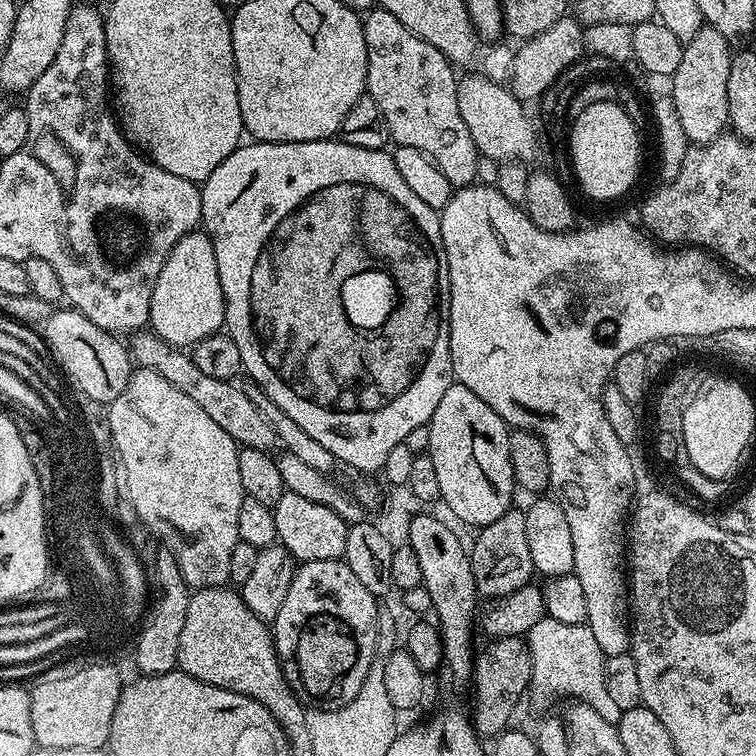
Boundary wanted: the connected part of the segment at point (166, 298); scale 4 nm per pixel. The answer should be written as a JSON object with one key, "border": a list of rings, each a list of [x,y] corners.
{"border":[[[188,232],[172,247],[158,282],[154,282],[148,318],[151,331],[175,348],[185,350],[225,327],[222,278],[218,278],[218,258],[214,258],[214,246],[207,232]]]}

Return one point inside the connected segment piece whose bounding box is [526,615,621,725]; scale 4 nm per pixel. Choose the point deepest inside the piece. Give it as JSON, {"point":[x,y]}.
{"point":[566,660]}

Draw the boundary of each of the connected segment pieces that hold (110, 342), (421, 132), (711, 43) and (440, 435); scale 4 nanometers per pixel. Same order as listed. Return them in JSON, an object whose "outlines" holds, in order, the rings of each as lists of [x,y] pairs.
{"outlines":[[[[64,306],[61,312],[53,311],[48,319],[43,321],[42,335],[45,346],[48,348],[47,355],[56,359],[57,366],[66,372],[65,375],[77,379],[77,383],[81,384],[82,393],[91,392],[90,398],[97,396],[100,399],[108,399],[109,397],[114,399],[118,398],[118,394],[122,394],[122,390],[126,390],[128,380],[134,371],[134,361],[125,341],[124,344],[120,341],[123,339],[94,326],[94,322],[90,322],[90,318],[86,318],[71,306]]],[[[373,7],[363,17],[364,37],[366,38],[366,54],[368,69],[366,70],[366,95],[378,102],[378,110],[382,110],[382,118],[388,127],[391,143],[396,146],[414,146],[414,150],[422,150],[450,178],[453,189],[466,188],[476,180],[475,170],[481,156],[474,146],[474,138],[470,138],[470,130],[466,130],[466,122],[462,122],[462,114],[458,110],[457,73],[452,61],[446,59],[430,42],[422,42],[394,14],[385,8]]],[[[702,27],[682,50],[682,62],[670,78],[670,97],[678,112],[679,121],[686,132],[689,145],[710,143],[729,127],[728,103],[726,102],[726,81],[730,62],[734,55],[733,45],[718,30]]],[[[454,382],[442,394],[442,402],[438,402],[438,410],[434,410],[431,420],[427,423],[430,430],[430,442],[427,455],[434,462],[434,471],[438,477],[438,490],[440,500],[464,524],[473,524],[473,529],[479,530],[486,527],[497,518],[502,518],[509,508],[513,507],[512,492],[516,488],[516,479],[510,466],[510,446],[508,445],[507,424],[474,390]]]]}

